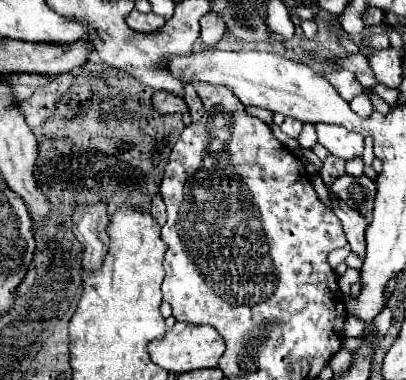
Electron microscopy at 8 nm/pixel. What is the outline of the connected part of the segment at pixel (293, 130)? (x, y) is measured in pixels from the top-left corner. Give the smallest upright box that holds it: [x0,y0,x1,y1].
[280,117,304,139]

